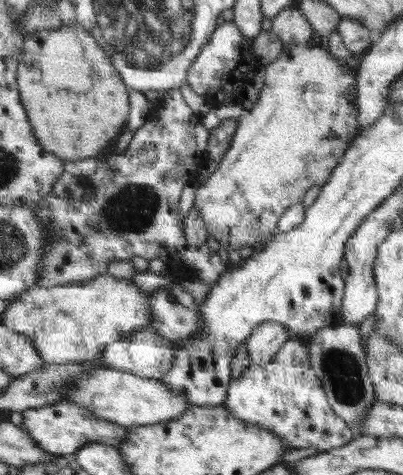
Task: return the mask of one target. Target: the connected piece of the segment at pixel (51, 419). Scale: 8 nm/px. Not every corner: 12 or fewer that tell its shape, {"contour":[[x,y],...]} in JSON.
{"contour":[[67,401],[22,412],[36,446],[73,457],[99,442],[119,448],[131,428]]}

